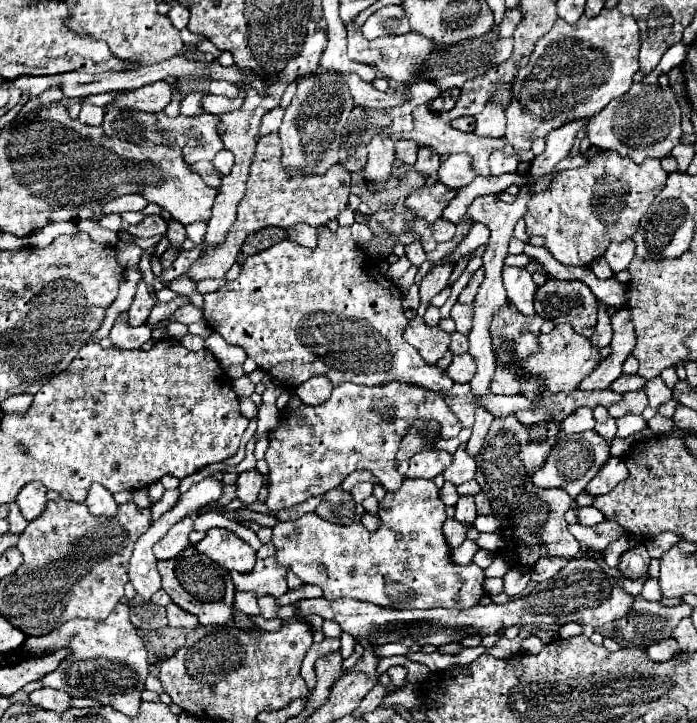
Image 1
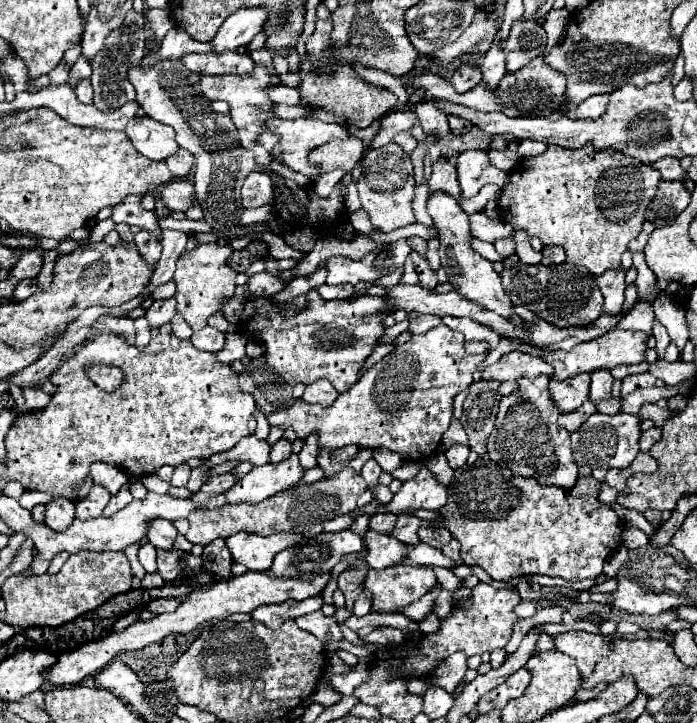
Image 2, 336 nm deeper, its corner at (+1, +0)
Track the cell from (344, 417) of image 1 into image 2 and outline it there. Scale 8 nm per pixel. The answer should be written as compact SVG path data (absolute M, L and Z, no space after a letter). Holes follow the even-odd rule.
M442 323L424 335L412 335L410 341L396 345L396 349L372 365L352 389L338 395L334 405L320 407L298 399L290 409L272 413L268 423L294 429L300 439L318 431L318 445L330 451L346 445L370 449L386 447L402 459L424 461L440 447L442 435L452 421L454 397L474 381L472 375L486 357L486 353L466 353L462 333Z

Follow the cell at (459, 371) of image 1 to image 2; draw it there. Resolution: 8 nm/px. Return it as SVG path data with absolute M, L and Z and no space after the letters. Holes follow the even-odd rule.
M512 351L508 355L504 355L498 363L490 365L488 369L482 371L482 379L494 379L494 381L514 381L520 377L538 377L538 375L546 375L546 377L554 377L554 369L550 363L544 361L544 357L536 357L536 355L528 355L528 353L520 353L520 351Z

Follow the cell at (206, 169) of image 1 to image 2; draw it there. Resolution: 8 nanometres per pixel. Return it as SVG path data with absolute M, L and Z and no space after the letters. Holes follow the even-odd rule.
M250 173L242 187L242 205L246 209L262 207L272 203L272 181L268 181L266 173Z

